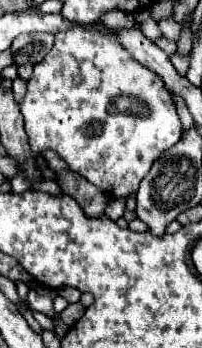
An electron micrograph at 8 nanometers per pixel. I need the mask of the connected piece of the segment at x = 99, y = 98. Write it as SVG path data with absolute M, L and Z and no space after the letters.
M102 22L82 28L74 26L54 34L54 46L46 58L34 66L32 78L28 80L28 92L22 100L20 112L26 122L26 134L34 156L40 156L46 148L58 152L58 156L84 176L90 184L102 188L110 196L128 196L138 190L138 184L150 172L154 160L172 148L182 138L182 126L176 114L174 100L164 88L162 80L138 64L110 34L102 28Z

